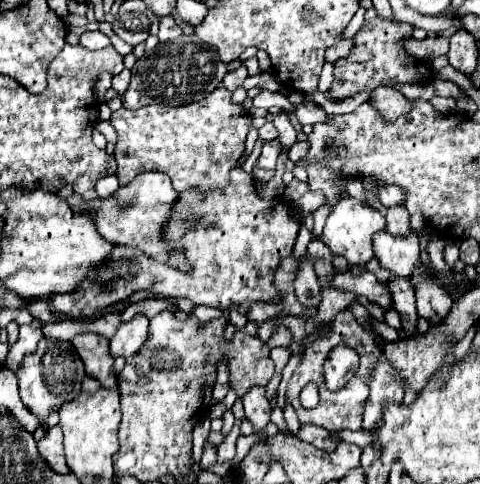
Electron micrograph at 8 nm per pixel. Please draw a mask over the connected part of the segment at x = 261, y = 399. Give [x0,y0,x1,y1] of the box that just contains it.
[242,385,270,435]

